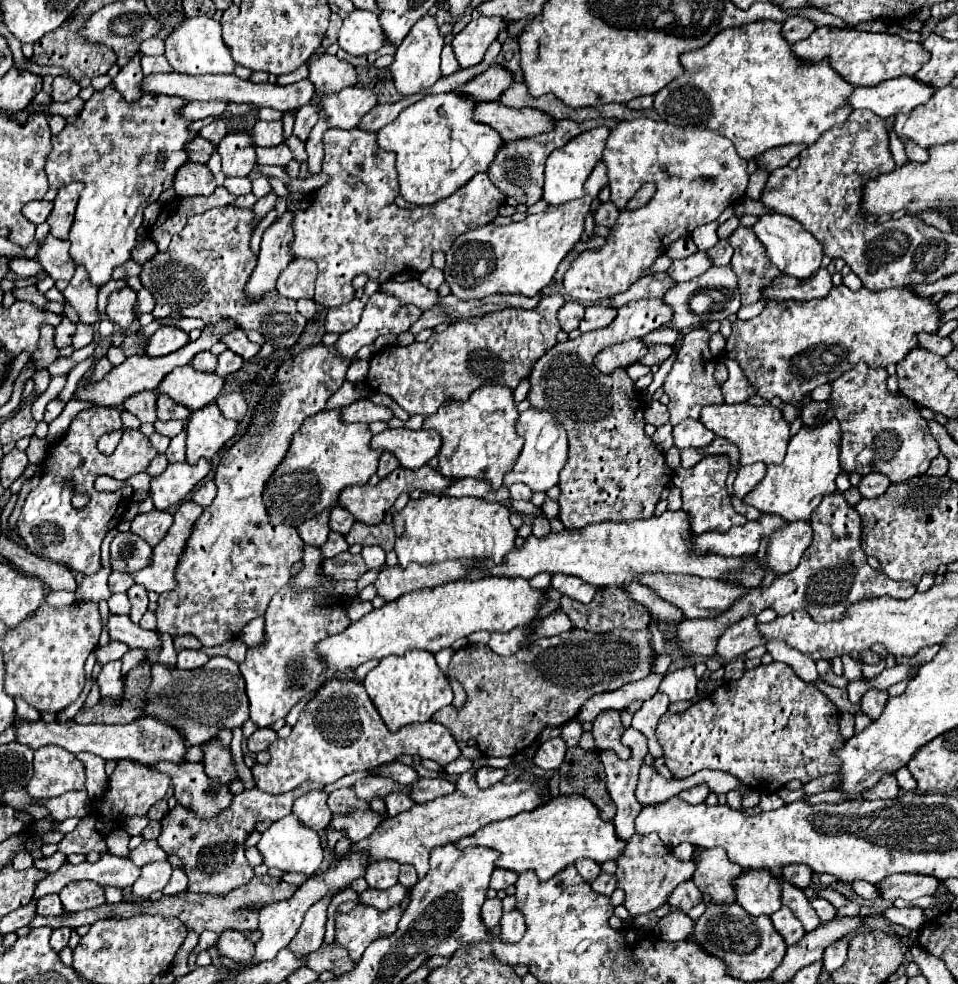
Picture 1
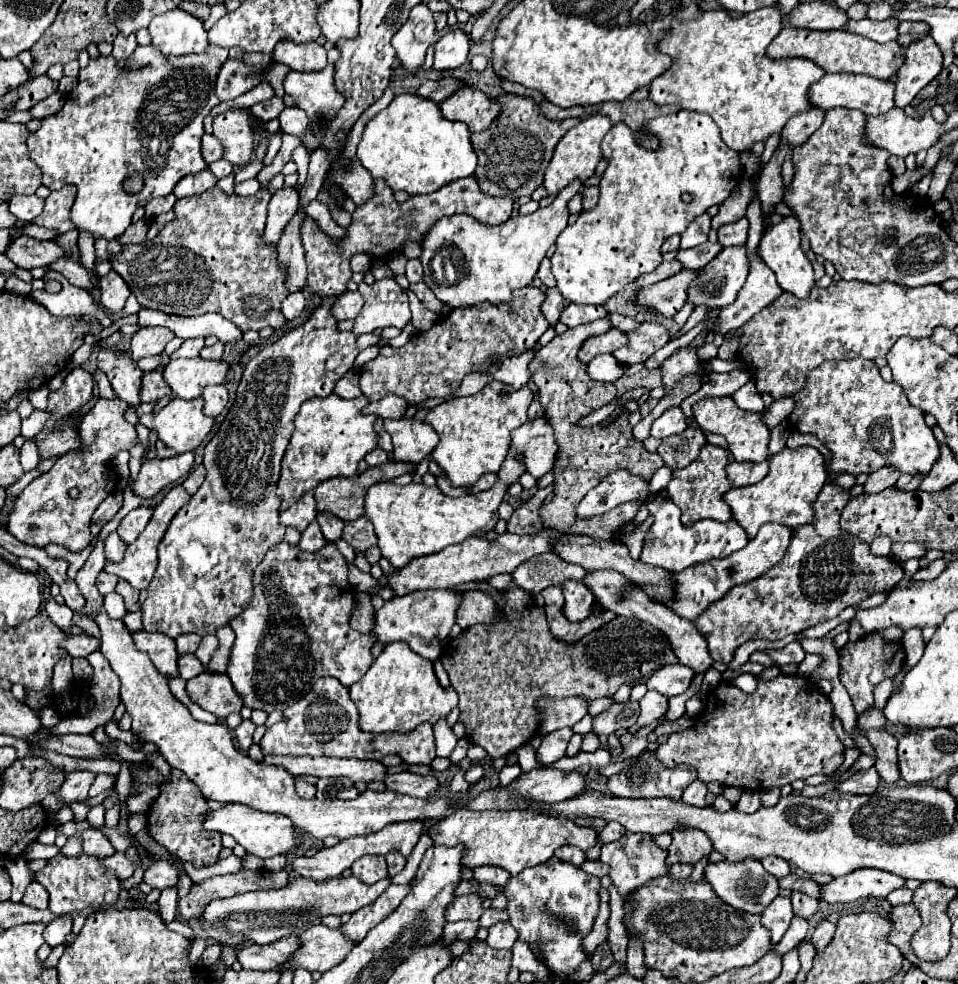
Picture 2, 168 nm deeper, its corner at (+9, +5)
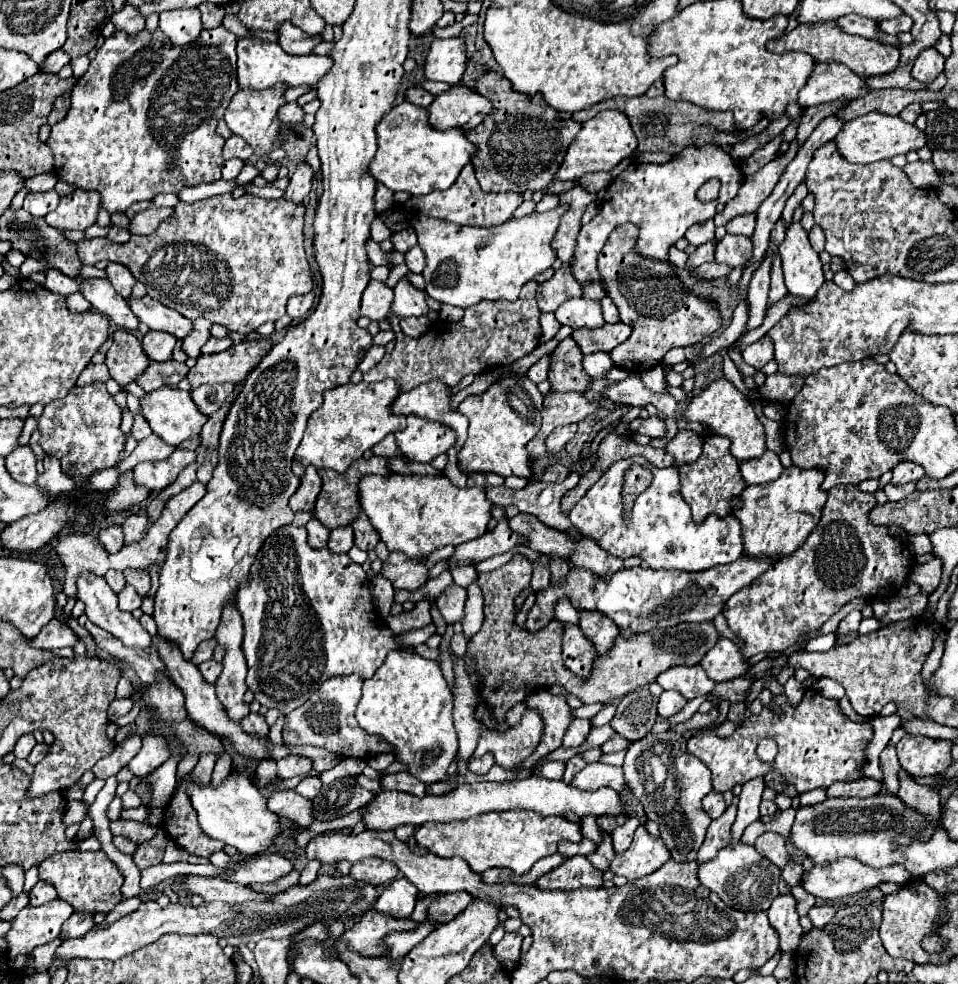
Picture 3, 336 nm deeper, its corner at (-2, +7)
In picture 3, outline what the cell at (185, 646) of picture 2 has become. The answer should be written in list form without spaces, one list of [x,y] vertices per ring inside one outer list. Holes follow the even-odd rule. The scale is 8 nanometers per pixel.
[[[209,638],[209,640],[201,642],[199,648],[197,648],[197,652],[195,652],[195,656],[193,656],[193,664],[199,666],[201,662],[211,660],[211,658],[213,658],[213,650],[215,650],[215,646],[217,646],[217,640],[215,640],[215,638]]]

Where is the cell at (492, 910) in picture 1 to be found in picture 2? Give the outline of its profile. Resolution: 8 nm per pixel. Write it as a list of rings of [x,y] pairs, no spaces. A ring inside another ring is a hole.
[[[476,894],[458,896],[446,910],[446,922],[458,922],[458,920],[480,920],[484,912],[482,898]]]

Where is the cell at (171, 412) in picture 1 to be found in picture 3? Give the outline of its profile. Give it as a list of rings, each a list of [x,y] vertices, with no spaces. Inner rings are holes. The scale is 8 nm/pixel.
[[[151,362],[145,372],[137,378],[137,384],[145,390],[157,390],[161,386],[177,386],[185,376],[187,376],[189,368],[183,362]]]

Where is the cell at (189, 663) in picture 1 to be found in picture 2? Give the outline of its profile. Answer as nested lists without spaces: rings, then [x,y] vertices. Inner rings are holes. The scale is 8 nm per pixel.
[[[184,654],[184,656],[178,656],[178,676],[184,678],[184,680],[190,680],[194,678],[196,674],[202,672],[202,662],[198,662],[196,654]]]

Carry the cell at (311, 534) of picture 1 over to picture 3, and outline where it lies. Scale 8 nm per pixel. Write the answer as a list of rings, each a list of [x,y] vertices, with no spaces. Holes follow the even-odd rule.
[[[309,466],[305,470],[305,474],[301,476],[301,484],[299,484],[297,492],[289,498],[289,506],[293,508],[293,512],[297,512],[297,510],[313,512],[319,492],[321,492],[321,478],[319,478],[317,470],[313,466]]]

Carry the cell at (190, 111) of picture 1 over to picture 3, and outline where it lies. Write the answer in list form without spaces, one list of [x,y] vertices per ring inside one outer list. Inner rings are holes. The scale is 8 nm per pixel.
[[[245,36],[237,40],[237,78],[239,78],[239,88],[255,88],[255,90],[265,90],[269,86],[275,86],[277,82],[285,82],[289,86],[303,86],[311,84],[317,88],[317,82],[323,74],[329,72],[331,68],[331,58],[329,56],[291,56],[279,48],[277,42],[267,42],[259,40],[255,36]]]

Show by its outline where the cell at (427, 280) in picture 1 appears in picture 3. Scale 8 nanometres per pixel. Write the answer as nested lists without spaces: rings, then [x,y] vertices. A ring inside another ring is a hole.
[[[413,246],[411,250],[405,252],[405,264],[409,266],[411,272],[421,274],[421,270],[425,268],[425,256],[423,256],[423,252],[421,252],[419,246]]]

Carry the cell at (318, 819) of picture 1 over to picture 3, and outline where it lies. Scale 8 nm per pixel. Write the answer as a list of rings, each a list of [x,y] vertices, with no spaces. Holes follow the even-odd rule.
[[[315,776],[315,778],[305,778],[305,780],[301,780],[301,782],[295,786],[295,790],[299,792],[299,796],[309,798],[309,800],[317,796],[319,788],[321,788],[321,780],[319,780],[317,776]]]

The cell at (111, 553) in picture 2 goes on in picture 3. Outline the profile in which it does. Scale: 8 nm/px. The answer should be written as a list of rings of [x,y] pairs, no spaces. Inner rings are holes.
[[[107,526],[99,532],[99,542],[107,552],[119,552],[123,548],[123,532],[121,526]]]

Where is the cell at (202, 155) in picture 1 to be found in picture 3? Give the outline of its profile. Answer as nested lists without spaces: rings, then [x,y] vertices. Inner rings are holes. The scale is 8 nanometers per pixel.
[[[231,136],[231,138],[225,142],[223,156],[225,156],[225,160],[229,160],[229,158],[249,160],[249,158],[253,156],[253,148],[249,148],[249,144],[247,144],[241,136]]]

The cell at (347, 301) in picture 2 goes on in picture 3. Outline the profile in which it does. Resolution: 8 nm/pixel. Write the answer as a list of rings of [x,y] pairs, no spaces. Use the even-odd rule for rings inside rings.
[[[371,280],[363,292],[361,300],[361,316],[371,320],[383,320],[393,304],[393,288],[385,286],[379,280]]]

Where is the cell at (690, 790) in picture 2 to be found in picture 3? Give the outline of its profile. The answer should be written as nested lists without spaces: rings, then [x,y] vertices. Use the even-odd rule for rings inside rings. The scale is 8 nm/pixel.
[[[711,792],[703,798],[703,808],[705,812],[711,816],[711,818],[719,818],[723,812],[725,812],[725,802],[723,802],[723,796],[717,794],[717,792]]]

